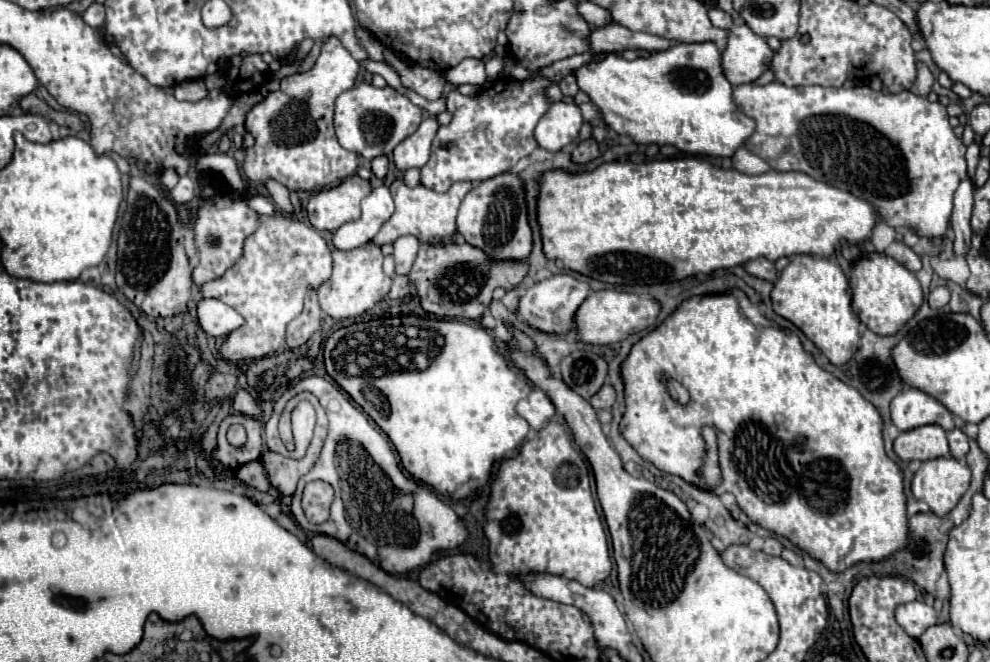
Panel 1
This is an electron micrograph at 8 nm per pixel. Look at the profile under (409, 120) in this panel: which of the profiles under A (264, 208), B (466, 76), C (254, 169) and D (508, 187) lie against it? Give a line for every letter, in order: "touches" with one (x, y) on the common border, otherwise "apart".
A: apart
B: apart
C: touches (334, 126)
D: apart

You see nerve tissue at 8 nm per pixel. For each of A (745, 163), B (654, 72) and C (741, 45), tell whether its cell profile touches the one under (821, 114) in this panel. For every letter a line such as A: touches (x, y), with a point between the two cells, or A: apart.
A: touches (758, 156)
B: touches (745, 114)
C: touches (743, 83)

